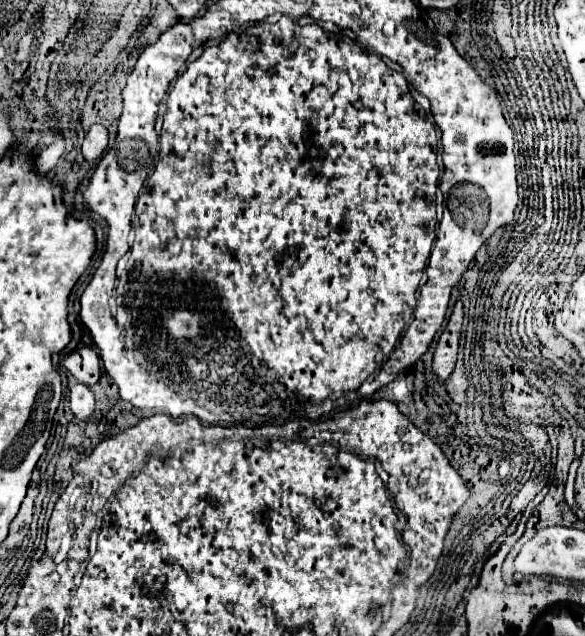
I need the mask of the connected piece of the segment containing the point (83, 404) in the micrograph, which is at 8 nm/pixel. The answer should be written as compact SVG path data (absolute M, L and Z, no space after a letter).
M74 385L70 389L70 409L78 419L88 419L94 411L94 393L88 385Z

